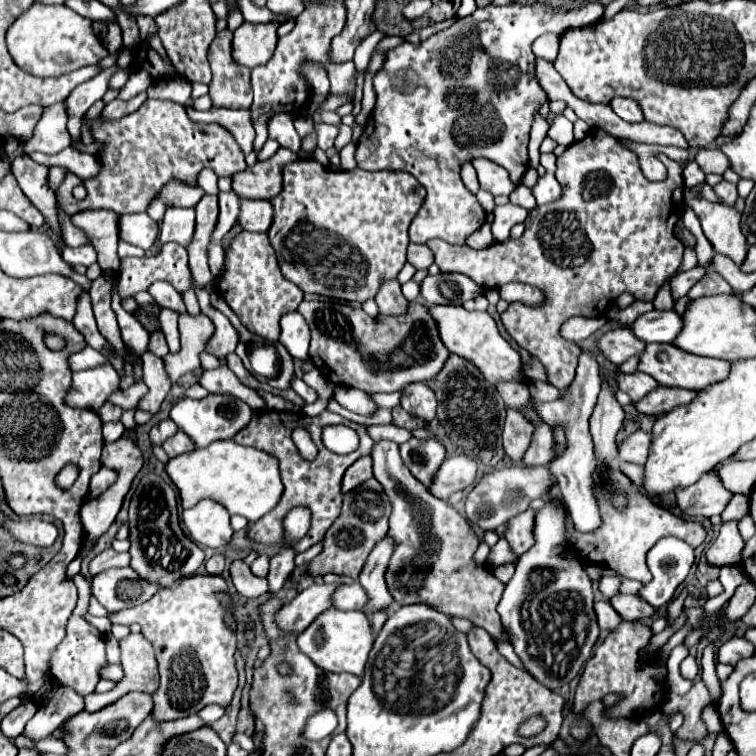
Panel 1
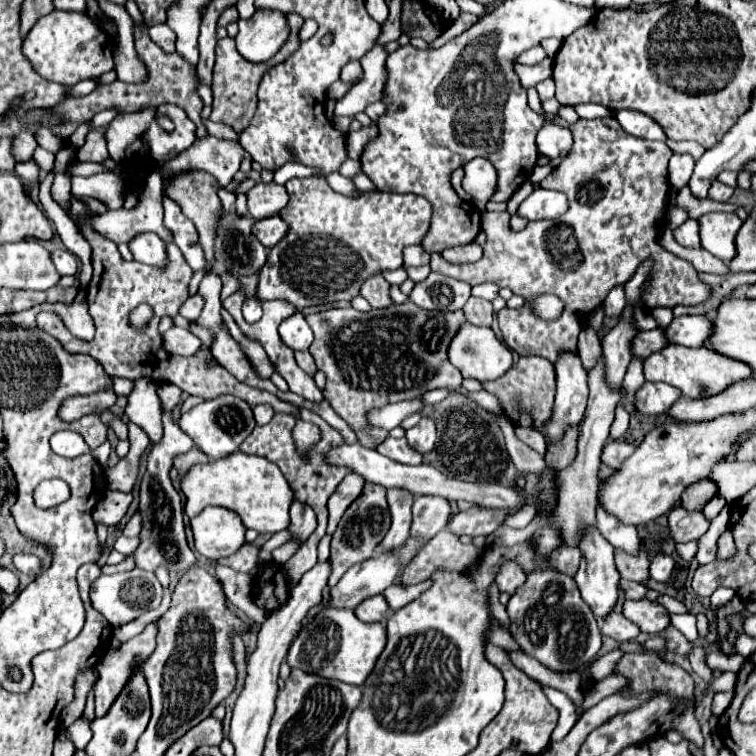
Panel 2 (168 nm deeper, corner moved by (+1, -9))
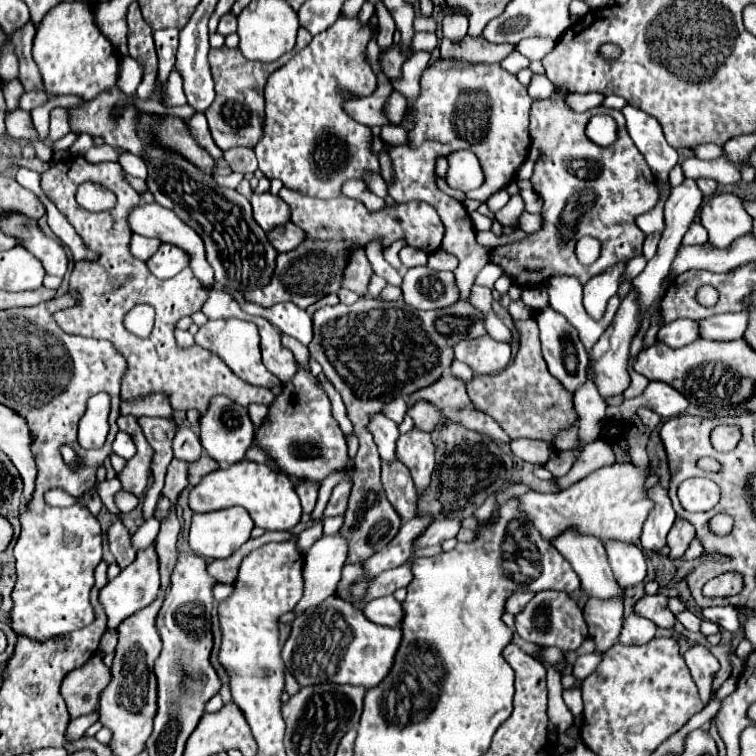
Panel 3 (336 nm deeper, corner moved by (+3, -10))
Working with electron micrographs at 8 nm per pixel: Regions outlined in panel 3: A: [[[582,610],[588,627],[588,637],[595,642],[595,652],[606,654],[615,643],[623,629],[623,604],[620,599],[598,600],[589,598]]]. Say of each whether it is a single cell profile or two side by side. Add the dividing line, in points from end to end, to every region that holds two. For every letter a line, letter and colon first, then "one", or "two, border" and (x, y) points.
A: one

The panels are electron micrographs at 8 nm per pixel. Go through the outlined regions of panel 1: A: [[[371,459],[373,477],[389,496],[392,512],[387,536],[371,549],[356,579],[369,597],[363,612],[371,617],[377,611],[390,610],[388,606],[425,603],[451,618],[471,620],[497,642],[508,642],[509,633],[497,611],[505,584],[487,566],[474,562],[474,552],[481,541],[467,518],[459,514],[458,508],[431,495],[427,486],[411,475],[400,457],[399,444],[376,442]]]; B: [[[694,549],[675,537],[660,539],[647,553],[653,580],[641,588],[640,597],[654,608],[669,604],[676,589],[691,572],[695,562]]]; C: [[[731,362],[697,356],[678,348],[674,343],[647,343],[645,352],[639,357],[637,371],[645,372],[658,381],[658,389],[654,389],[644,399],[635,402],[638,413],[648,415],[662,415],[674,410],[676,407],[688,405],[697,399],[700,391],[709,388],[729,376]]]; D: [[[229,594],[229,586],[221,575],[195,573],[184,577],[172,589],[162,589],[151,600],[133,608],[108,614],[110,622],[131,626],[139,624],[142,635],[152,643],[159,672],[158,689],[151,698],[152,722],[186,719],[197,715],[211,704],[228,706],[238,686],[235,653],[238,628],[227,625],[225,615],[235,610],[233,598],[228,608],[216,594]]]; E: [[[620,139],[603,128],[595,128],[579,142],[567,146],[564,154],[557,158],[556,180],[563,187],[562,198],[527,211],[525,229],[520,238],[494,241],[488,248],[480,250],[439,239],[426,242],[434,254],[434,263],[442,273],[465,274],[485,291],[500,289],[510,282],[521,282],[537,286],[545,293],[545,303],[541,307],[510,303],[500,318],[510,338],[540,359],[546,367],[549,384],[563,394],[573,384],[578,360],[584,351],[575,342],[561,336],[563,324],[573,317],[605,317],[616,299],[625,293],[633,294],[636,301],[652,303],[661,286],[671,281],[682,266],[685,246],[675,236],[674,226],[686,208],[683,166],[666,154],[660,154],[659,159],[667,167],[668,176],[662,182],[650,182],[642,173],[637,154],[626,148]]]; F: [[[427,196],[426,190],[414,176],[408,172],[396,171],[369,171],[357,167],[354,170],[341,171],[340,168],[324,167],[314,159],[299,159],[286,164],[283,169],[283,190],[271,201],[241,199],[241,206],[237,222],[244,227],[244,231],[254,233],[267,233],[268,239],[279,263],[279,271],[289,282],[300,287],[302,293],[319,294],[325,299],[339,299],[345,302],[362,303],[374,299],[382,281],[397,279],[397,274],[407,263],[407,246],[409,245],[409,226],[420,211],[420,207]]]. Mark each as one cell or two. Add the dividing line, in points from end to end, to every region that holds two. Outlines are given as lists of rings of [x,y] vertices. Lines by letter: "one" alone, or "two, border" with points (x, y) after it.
A: two, border (387, 535), (394, 541), (394, 546), (388, 560), (384, 578), (394, 605)
B: one
C: two, border (659, 385), (683, 387), (699, 392)
D: one
E: one
F: two, border (271, 201), (273, 220), (267, 232)

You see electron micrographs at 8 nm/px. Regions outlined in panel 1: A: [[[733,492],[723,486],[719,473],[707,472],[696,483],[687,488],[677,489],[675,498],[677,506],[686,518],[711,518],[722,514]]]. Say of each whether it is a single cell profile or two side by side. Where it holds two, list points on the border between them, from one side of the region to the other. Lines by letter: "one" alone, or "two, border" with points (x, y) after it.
A: one

